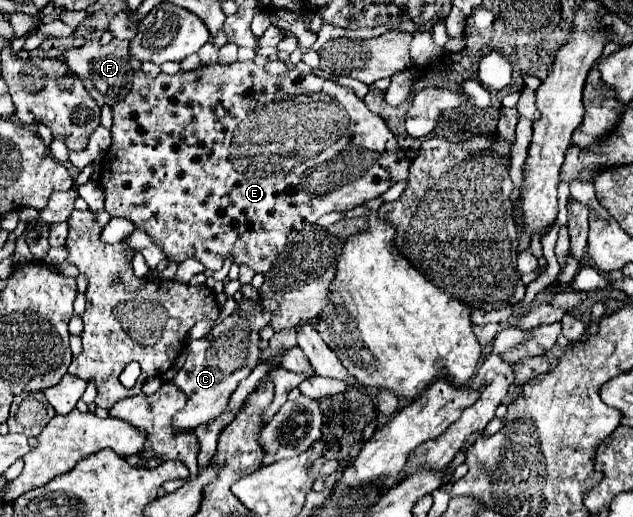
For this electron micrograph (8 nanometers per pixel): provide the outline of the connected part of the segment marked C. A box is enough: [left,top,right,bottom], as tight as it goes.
[172,300,270,432]

